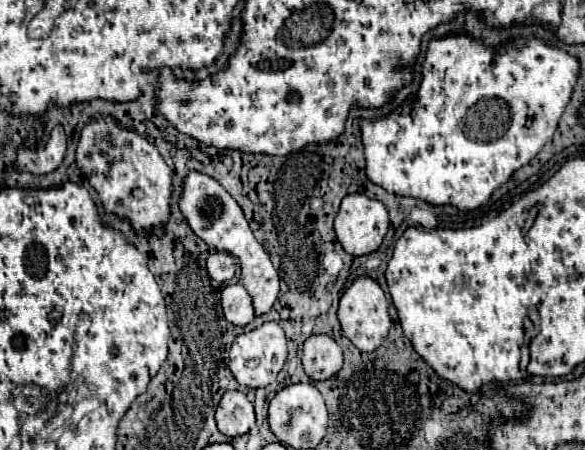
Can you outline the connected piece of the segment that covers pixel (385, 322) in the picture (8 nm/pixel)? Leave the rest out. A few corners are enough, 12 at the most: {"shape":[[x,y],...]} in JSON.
{"shape":[[357,276],[339,302],[343,334],[381,346],[391,318],[381,286]]}

